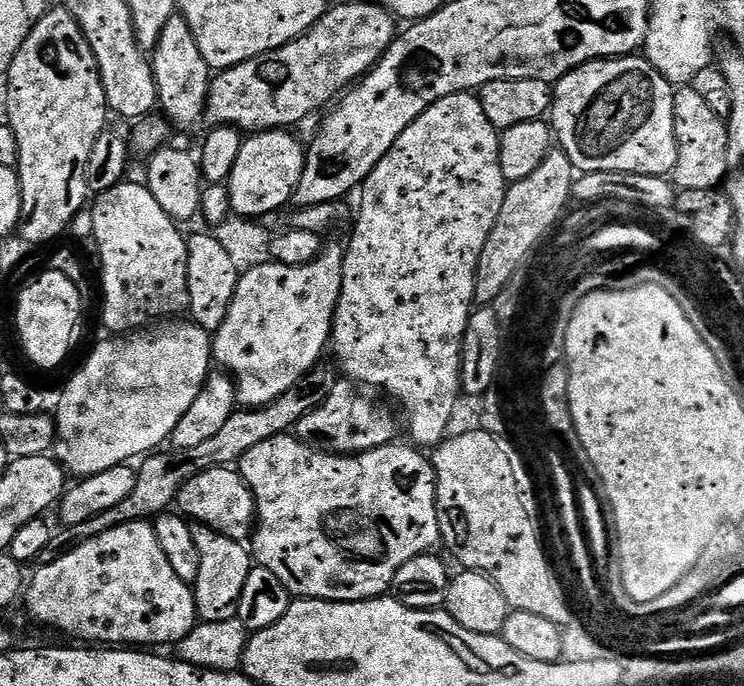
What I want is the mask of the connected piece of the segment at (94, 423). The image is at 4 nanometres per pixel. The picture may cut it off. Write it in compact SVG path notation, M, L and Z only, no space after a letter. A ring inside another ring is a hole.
M164 322L131 334L116 334L108 338L112 340L102 341L89 354L88 361L73 374L72 381L62 388L60 404L54 413L57 439L54 456L69 477L102 474L102 470L110 470L157 451L163 445L160 443L171 437L182 414L190 410L190 402L194 402L204 389L214 364L212 336L197 324L176 323L180 322Z

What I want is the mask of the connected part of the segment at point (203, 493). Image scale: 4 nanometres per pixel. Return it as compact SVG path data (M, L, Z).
M235 467L211 468L186 482L176 495L179 511L189 521L205 524L226 538L244 542L253 535L256 526L256 499Z

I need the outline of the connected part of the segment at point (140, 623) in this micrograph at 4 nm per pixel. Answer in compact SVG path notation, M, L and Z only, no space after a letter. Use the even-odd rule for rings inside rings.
M146 520L138 522L126 522L122 526L114 526L114 530L106 530L106 534L98 534L98 538L90 538L82 542L70 554L60 556L49 564L40 564L37 572L31 573L26 584L26 591L22 597L23 603L28 603L28 612L40 624L45 624L48 628L57 628L60 632L65 632L68 636L73 636L73 641L87 642L92 646L156 646L152 644L170 644L176 646L180 640L190 634L192 628L198 623L196 614L196 593L178 574L174 574L174 569L170 567L170 562L166 559L166 554L162 554L162 546L158 546L158 534L154 534L152 524Z

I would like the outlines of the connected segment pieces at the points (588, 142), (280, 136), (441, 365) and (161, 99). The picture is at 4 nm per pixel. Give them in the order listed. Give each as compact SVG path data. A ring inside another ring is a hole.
M643 55L591 60L555 81L550 127L557 145L570 158L573 169L586 172L629 172L667 177L678 162L674 134L674 88Z
M273 130L249 135L244 141L242 150L238 150L238 162L234 162L234 170L226 181L233 213L237 217L263 218L272 213L279 213L280 207L291 201L298 190L298 182L302 182L302 170L306 159L306 148L292 137L288 130Z
M455 92L434 102L434 106L427 108L414 123L406 126L406 130L402 130L398 142L390 146L386 158L382 158L382 162L374 166L374 170L364 179L358 192L360 213L358 211L355 213L356 229L353 230L352 237L346 240L342 290L336 303L336 318L332 326L330 348L331 351L336 351L335 363L345 377L369 389L381 388L390 399L400 403L400 408L404 411L403 423L405 425L408 423L408 432L412 435L411 443L421 450L432 450L437 444L444 443L448 436L451 415L462 400L460 355L468 319L472 317L474 311L476 298L474 282L478 270L478 258L482 258L482 246L486 246L486 238L490 238L490 230L494 230L494 222L498 222L498 210L502 210L505 191L506 181L500 165L500 132L492 125L490 118L486 118L479 95L472 92Z
M177 14L166 22L162 38L156 43L150 59L156 83L156 99L159 107L164 107L163 115L180 128L192 128L199 120L203 121L214 72L209 68L206 58L202 58L202 50L198 50L198 42L194 42L194 34L184 16Z

